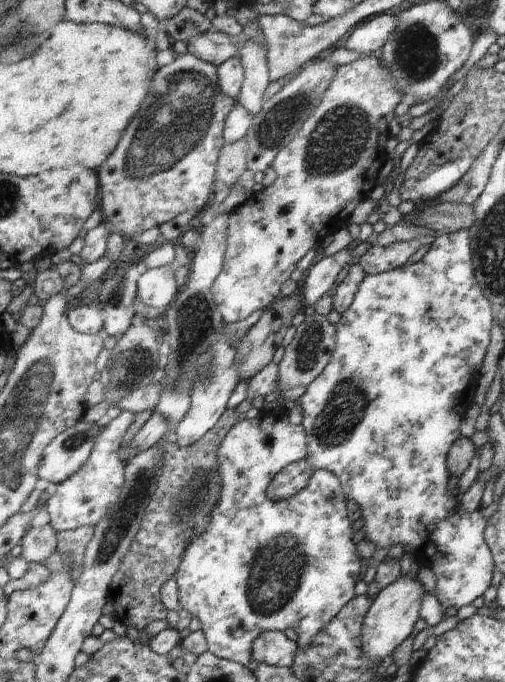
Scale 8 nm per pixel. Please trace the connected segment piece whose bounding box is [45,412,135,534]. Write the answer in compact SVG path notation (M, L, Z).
M123 412L109 426L105 426L103 434L97 436L95 440L95 448L89 462L69 480L59 484L59 490L47 502L45 506L47 520L59 534L79 530L83 526L97 528L103 516L107 516L113 510L111 506L119 500L119 494L123 492L123 484L127 484L127 468L125 468L127 464L121 460L119 450L131 432L131 424L135 424L135 414Z

